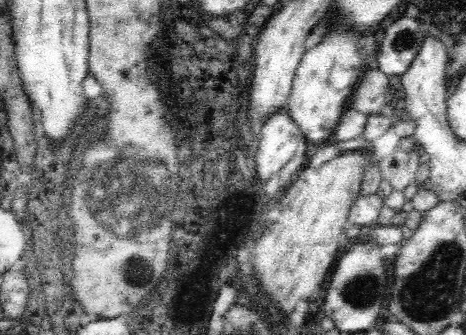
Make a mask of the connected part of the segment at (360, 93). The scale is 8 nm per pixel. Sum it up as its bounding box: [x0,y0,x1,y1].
[351,69,389,116]

